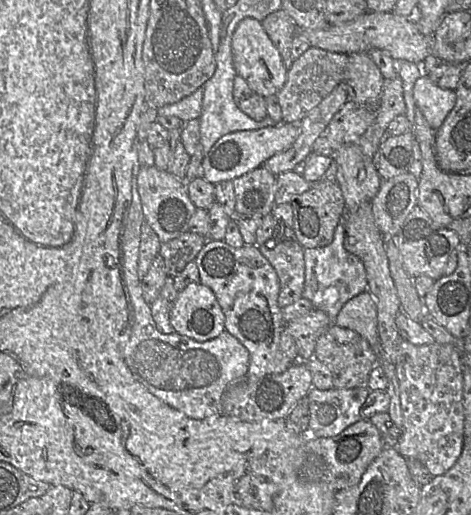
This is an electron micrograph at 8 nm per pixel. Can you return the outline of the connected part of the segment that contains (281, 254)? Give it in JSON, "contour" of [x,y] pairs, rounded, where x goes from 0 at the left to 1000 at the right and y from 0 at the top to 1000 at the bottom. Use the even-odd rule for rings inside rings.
{"contour":[[[594,466],[580,482],[569,482],[563,474],[548,482],[590,534],[592,594],[603,598],[639,581],[648,551],[648,482],[631,466]]]}

